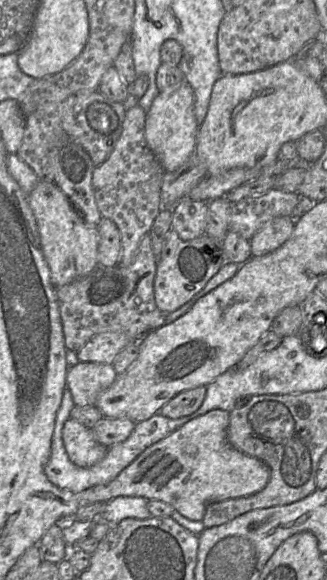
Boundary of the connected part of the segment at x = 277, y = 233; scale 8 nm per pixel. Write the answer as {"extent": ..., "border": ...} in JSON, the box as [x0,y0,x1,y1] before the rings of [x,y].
{"extent":[249,216,296,257],"border":[[[289,216],[276,217],[268,221],[249,240],[252,256],[259,257],[282,246],[292,235],[296,221]]]}

